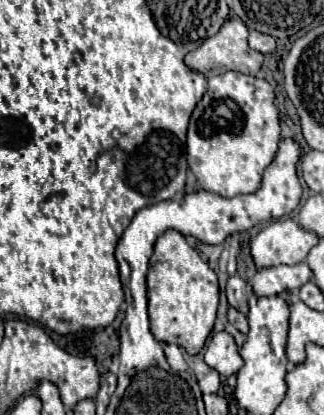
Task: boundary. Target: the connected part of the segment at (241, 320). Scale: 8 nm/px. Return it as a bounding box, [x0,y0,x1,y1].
[229,308,249,334]

